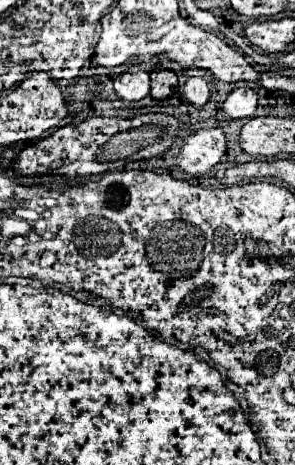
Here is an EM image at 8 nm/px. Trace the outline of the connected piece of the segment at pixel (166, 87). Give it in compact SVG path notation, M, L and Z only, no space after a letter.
M158 66L150 76L152 76L152 94L150 96L154 100L166 100L176 92L178 76L174 72L164 70L164 68Z

